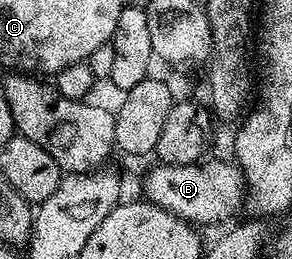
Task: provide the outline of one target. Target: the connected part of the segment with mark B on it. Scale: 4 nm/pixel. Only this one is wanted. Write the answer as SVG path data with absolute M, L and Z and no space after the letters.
M231 159L212 160L199 164L174 166L157 163L144 180L143 199L193 226L200 224L227 225L231 216L236 216L246 204L246 185L240 168Z

